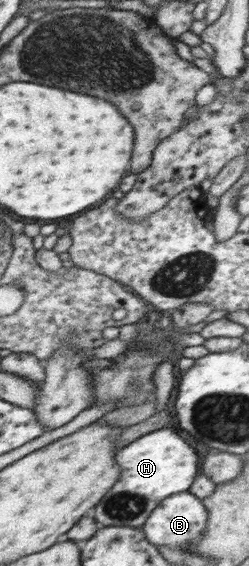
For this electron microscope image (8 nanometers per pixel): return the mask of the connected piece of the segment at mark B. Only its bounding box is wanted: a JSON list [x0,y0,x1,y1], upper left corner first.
[140,492,208,550]

